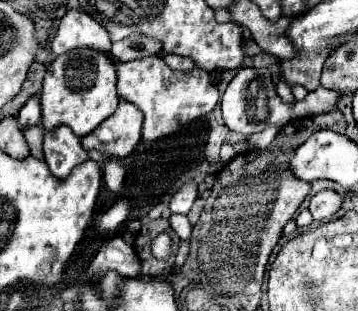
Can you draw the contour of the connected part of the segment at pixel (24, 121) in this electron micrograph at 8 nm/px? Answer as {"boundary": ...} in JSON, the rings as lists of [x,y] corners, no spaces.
{"boundary":[[[31,97],[31,101],[27,101],[27,105],[23,105],[23,109],[17,115],[17,123],[19,129],[23,131],[25,127],[37,125],[41,121],[41,105],[39,105],[39,97]]]}

